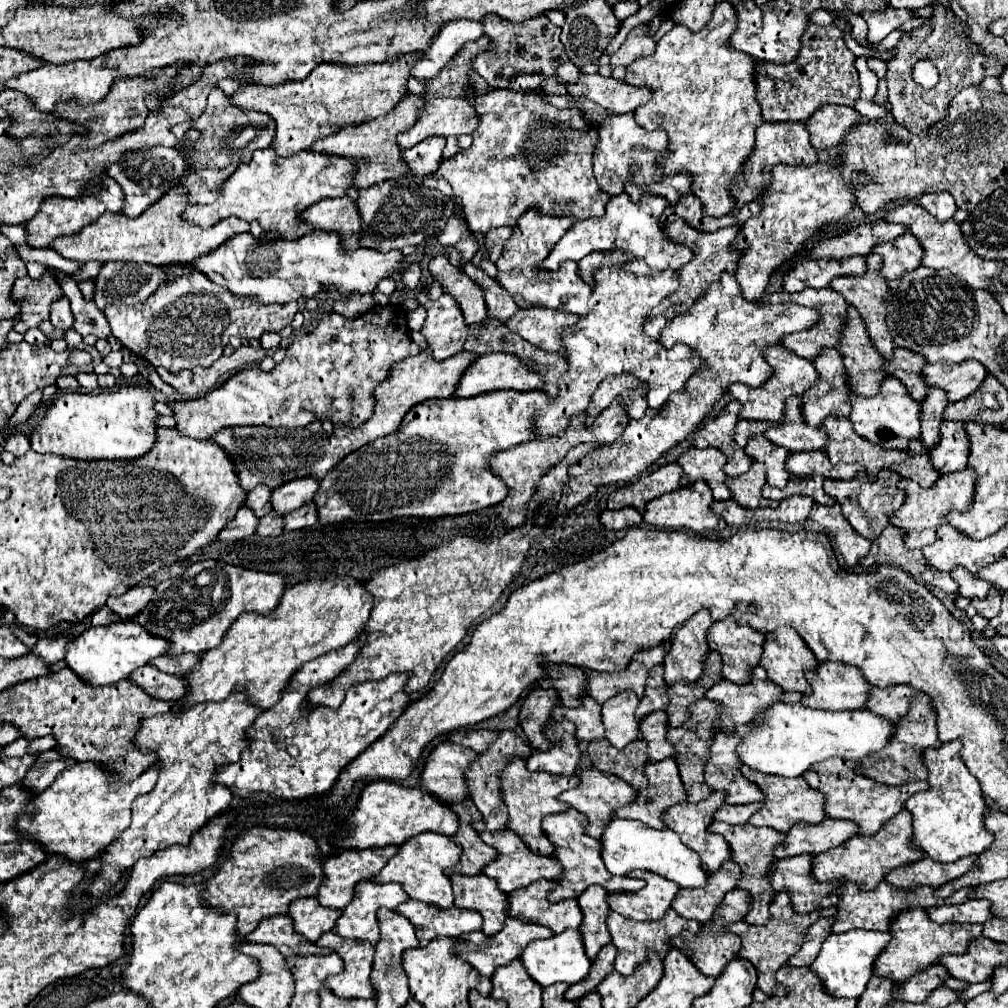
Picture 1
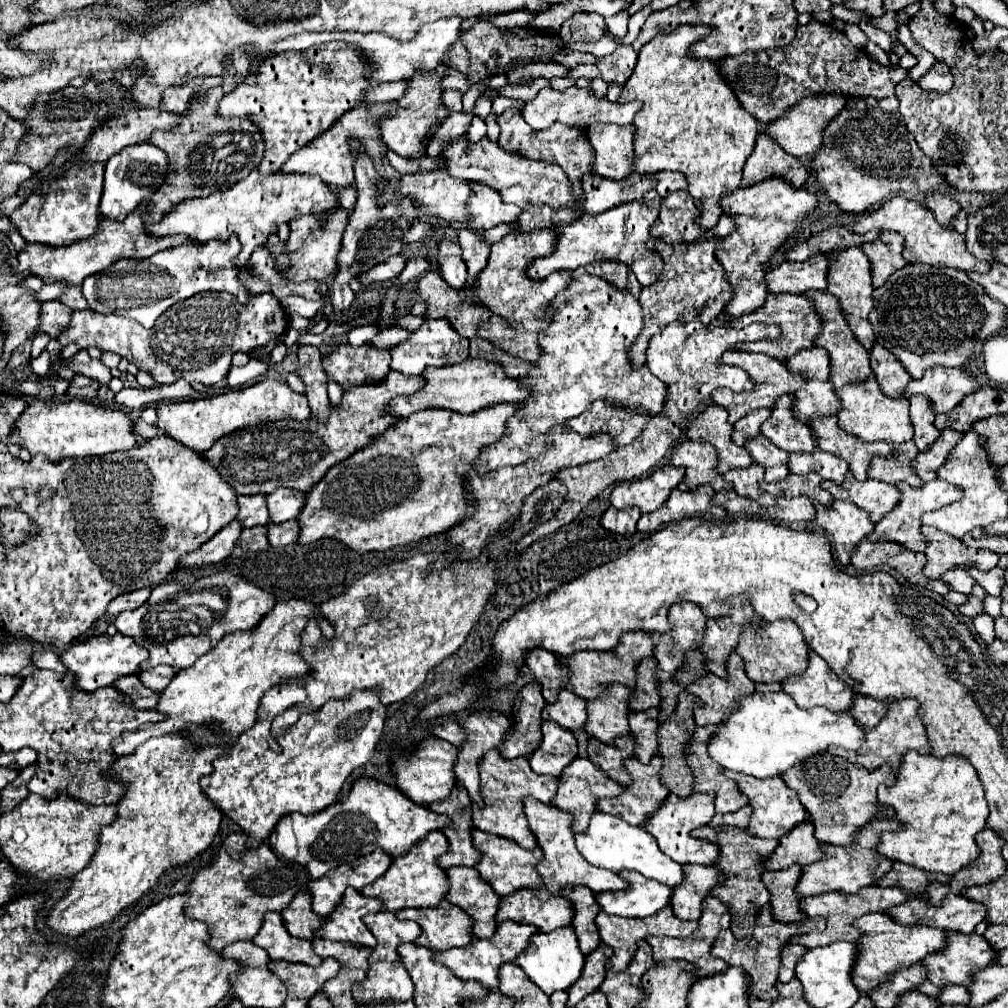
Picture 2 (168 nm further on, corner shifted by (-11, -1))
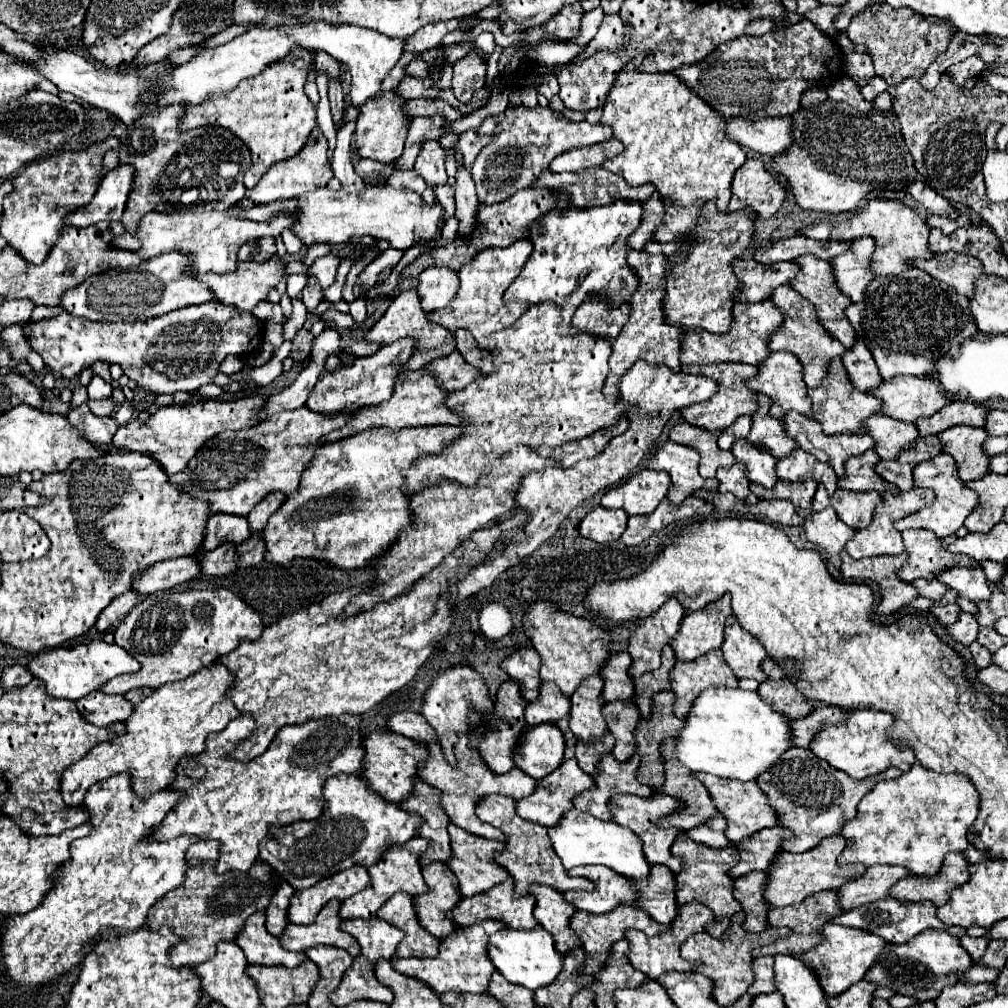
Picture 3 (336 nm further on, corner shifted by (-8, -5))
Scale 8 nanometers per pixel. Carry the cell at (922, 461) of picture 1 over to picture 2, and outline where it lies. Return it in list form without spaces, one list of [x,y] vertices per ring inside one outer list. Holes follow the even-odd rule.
[[[913,441],[895,445],[895,455],[893,461],[885,461],[881,457],[873,457],[873,465],[869,469],[869,477],[877,479],[877,481],[885,481],[885,483],[897,483],[897,481],[905,481],[913,487],[923,485],[921,477],[917,477],[917,473],[913,473],[913,461],[917,457],[917,447]]]

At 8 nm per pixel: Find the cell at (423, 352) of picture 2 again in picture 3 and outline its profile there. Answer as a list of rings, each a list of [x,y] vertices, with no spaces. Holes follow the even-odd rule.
[[[396,341],[392,345],[380,347],[376,353],[368,357],[356,359],[352,365],[346,365],[342,369],[322,375],[316,387],[312,389],[306,401],[306,407],[322,415],[340,415],[340,413],[354,413],[360,407],[390,399],[390,393],[394,391],[394,381],[398,373],[402,371],[402,365],[408,361],[412,347],[414,347],[414,341]]]

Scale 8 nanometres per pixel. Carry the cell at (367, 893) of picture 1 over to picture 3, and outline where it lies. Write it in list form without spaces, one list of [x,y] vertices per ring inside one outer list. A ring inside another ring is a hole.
[[[328,901],[322,911],[318,913],[316,921],[312,925],[294,925],[288,923],[284,933],[280,935],[280,945],[288,951],[306,951],[312,945],[332,945],[348,951],[352,957],[358,955],[358,943],[354,943],[354,937],[348,933],[342,933],[338,929],[340,917],[338,917],[340,901]]]

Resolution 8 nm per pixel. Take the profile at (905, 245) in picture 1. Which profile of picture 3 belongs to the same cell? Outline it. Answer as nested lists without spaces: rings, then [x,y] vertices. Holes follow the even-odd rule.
[[[860,237],[850,243],[850,249],[840,253],[836,259],[830,259],[830,267],[834,271],[834,279],[838,289],[850,297],[852,303],[862,301],[866,285],[874,279],[868,269],[870,253],[874,251],[872,237]]]

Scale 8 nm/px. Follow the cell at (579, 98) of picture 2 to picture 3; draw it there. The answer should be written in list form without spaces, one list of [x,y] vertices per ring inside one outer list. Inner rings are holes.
[[[518,105],[518,107],[508,107],[504,113],[490,115],[478,127],[478,135],[492,137],[492,141],[486,147],[482,147],[482,151],[478,153],[470,169],[478,199],[484,201],[484,195],[490,195],[490,201],[484,201],[484,203],[506,201],[516,191],[532,187],[538,175],[544,169],[548,169],[552,159],[558,157],[560,153],[570,151],[574,147],[586,147],[586,145],[612,139],[608,125],[598,125],[598,123],[590,125],[588,121],[572,123],[564,117],[556,119],[550,107],[540,107],[540,105],[536,105],[534,109]],[[498,153],[506,153],[506,159],[502,163],[496,161]]]

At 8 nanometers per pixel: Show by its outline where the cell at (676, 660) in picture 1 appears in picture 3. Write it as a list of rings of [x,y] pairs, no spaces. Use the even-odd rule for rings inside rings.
[[[670,599],[658,611],[638,621],[638,627],[632,633],[628,645],[628,653],[632,657],[628,671],[632,677],[642,675],[650,669],[658,669],[662,647],[678,631],[684,611],[686,609],[676,599]]]

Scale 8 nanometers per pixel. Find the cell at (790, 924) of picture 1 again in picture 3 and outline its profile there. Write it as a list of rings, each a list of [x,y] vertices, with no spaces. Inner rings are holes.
[[[738,913],[738,915],[730,917],[730,927],[722,935],[722,939],[714,939],[708,933],[698,933],[694,937],[688,937],[680,947],[680,955],[684,959],[700,961],[700,965],[694,967],[694,973],[700,973],[700,975],[712,979],[712,983],[714,983],[712,997],[722,1007],[732,1005],[740,995],[744,995],[748,991],[748,987],[754,981],[754,973],[752,973],[754,959],[750,957],[750,949],[756,947],[756,941],[754,941],[752,933],[742,929],[742,921],[744,921],[744,913]]]

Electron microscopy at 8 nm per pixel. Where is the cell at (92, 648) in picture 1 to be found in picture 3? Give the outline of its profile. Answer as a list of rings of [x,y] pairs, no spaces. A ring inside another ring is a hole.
[[[92,641],[88,645],[78,645],[74,649],[50,649],[44,653],[38,653],[26,669],[32,673],[34,679],[40,679],[46,685],[46,693],[50,697],[58,699],[70,699],[78,701],[80,697],[86,697],[90,691],[98,689],[106,681],[114,679],[122,673],[134,673],[138,671],[138,661],[126,653],[126,649],[118,647],[116,643],[104,643],[104,641]]]

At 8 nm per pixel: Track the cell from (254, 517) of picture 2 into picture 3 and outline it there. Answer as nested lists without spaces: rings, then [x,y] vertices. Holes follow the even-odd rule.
[[[218,515],[210,517],[206,523],[206,533],[202,539],[202,549],[212,551],[222,543],[240,545],[250,537],[250,527],[246,525],[246,517],[230,517],[230,515]]]

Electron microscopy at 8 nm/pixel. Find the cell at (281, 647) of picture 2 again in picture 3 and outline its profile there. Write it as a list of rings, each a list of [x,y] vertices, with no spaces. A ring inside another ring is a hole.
[[[212,663],[182,681],[166,683],[162,689],[152,691],[140,705],[134,707],[132,715],[124,721],[126,735],[116,737],[114,741],[98,743],[98,747],[94,747],[86,757],[62,773],[60,789],[64,805],[82,805],[82,799],[90,785],[118,773],[130,775],[132,789],[138,799],[148,799],[152,793],[166,789],[166,785],[174,781],[174,765],[178,765],[184,755],[200,753],[210,733],[222,731],[228,721],[242,715],[238,709],[234,709],[230,697],[226,697],[230,685],[230,671],[224,665]]]

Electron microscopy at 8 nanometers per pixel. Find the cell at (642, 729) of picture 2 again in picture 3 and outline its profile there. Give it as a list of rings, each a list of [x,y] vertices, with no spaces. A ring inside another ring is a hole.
[[[614,701],[602,705],[602,717],[606,719],[608,731],[616,739],[610,751],[614,759],[622,761],[634,753],[634,725],[638,723],[638,709],[632,701]]]

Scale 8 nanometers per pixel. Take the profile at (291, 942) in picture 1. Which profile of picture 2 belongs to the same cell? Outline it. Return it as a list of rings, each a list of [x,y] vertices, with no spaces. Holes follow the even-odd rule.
[[[265,913],[265,921],[257,937],[253,939],[255,945],[263,947],[271,959],[285,959],[295,963],[307,963],[307,965],[321,965],[323,957],[315,955],[311,949],[311,941],[293,937],[281,919],[281,913]]]

